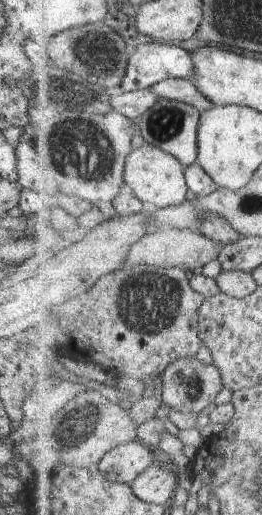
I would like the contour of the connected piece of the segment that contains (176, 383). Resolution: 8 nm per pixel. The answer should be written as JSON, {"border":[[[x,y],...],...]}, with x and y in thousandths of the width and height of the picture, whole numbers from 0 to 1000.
{"border":[[[687,695],[679,703],[656,703],[630,718],[618,753],[618,781],[626,786],[664,794],[702,796],[702,800],[771,802],[817,777],[847,763],[855,742],[847,722],[821,703],[775,705],[748,695]]]}

